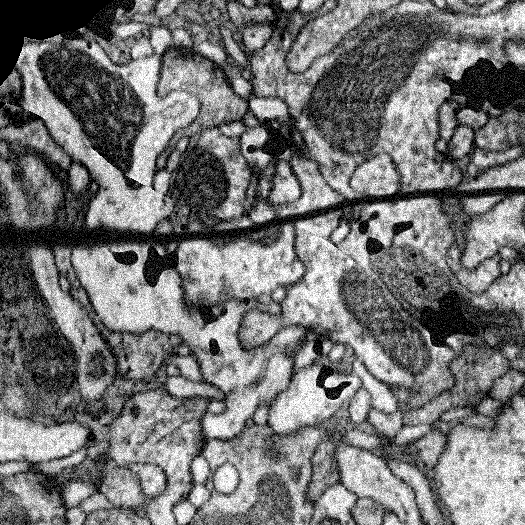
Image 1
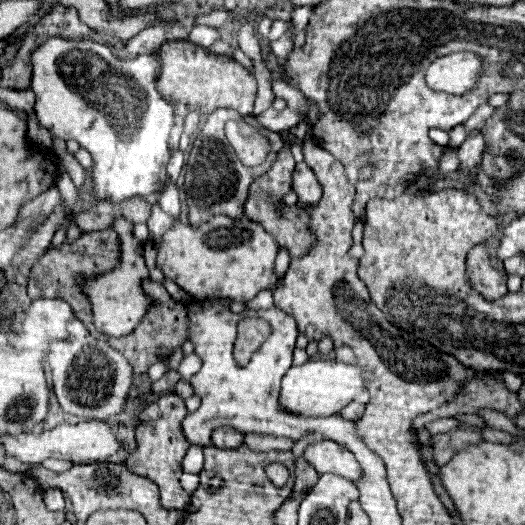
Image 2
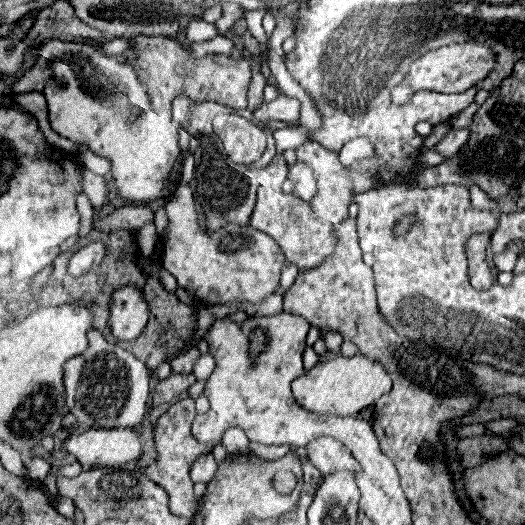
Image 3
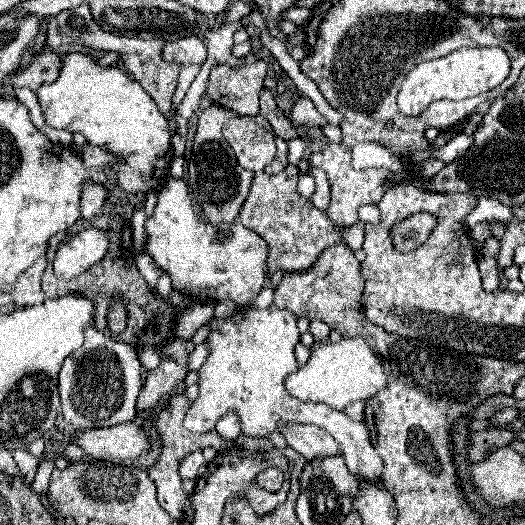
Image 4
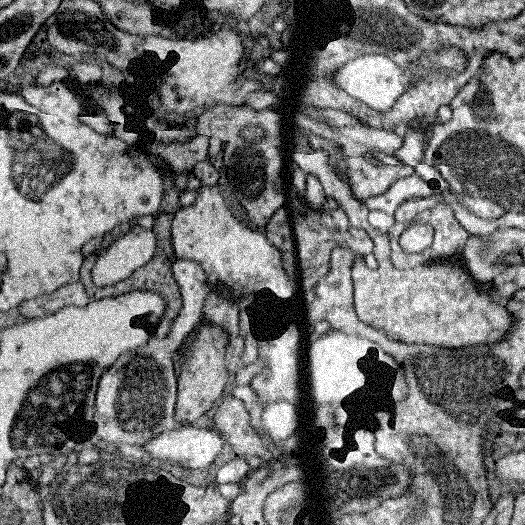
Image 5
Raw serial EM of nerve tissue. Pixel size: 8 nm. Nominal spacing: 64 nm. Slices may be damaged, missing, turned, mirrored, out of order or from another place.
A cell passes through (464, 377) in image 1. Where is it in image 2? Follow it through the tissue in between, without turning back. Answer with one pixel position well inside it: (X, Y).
(476, 396)

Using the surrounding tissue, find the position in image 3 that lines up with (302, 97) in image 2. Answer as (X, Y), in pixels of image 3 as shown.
(292, 92)

